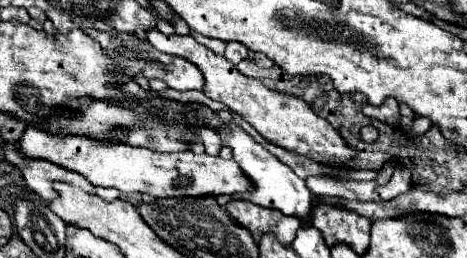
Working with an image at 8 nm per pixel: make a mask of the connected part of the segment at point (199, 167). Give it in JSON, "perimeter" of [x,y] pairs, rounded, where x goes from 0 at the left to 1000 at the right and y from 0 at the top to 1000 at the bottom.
{"perimeter":[[[62,488],[45,550],[36,558],[36,589],[49,612],[88,612],[105,620],[143,659],[169,667],[191,705],[216,729],[251,729],[255,744],[315,744],[328,767],[370,767],[370,760],[439,760],[439,752],[503,752],[533,736],[533,698],[503,620],[456,612],[448,597],[413,597],[413,589],[379,589],[353,597],[319,574],[276,566],[276,558],[233,558],[191,527],[135,527],[109,519],[88,496]]]}

